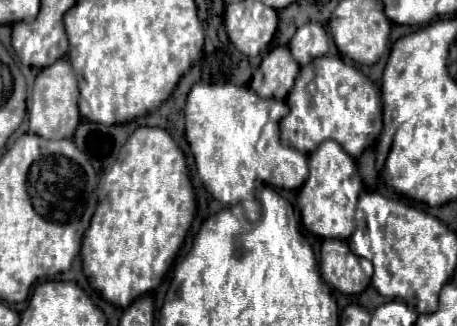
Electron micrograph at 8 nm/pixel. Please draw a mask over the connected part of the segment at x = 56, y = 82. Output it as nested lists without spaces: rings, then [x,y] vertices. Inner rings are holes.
[[[66,58],[54,62],[52,66],[44,68],[36,76],[34,90],[32,90],[32,104],[28,110],[28,120],[30,120],[30,130],[42,138],[72,138],[72,134],[80,122],[78,82],[76,82],[72,64]]]

